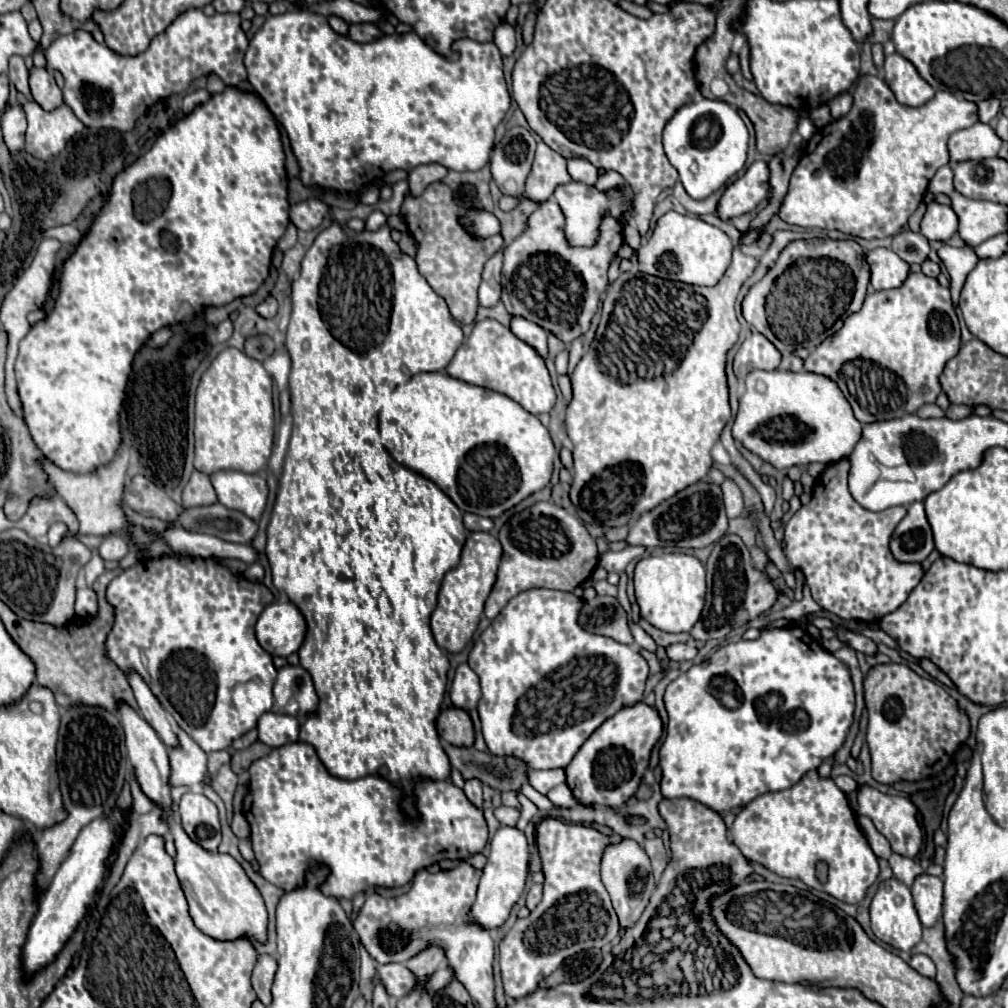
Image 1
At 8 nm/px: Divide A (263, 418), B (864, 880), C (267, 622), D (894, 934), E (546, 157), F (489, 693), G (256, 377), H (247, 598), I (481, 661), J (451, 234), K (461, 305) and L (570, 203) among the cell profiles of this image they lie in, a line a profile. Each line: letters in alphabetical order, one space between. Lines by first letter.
A G
B
C
D
E
F I
H
J K
L

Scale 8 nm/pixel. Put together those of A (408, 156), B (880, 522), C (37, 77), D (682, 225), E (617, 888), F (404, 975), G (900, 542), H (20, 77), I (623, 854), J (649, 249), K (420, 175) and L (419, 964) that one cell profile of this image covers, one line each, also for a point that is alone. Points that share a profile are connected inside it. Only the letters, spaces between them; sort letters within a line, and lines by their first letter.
A
B
C
D J
E I
F
G
H
K
L

